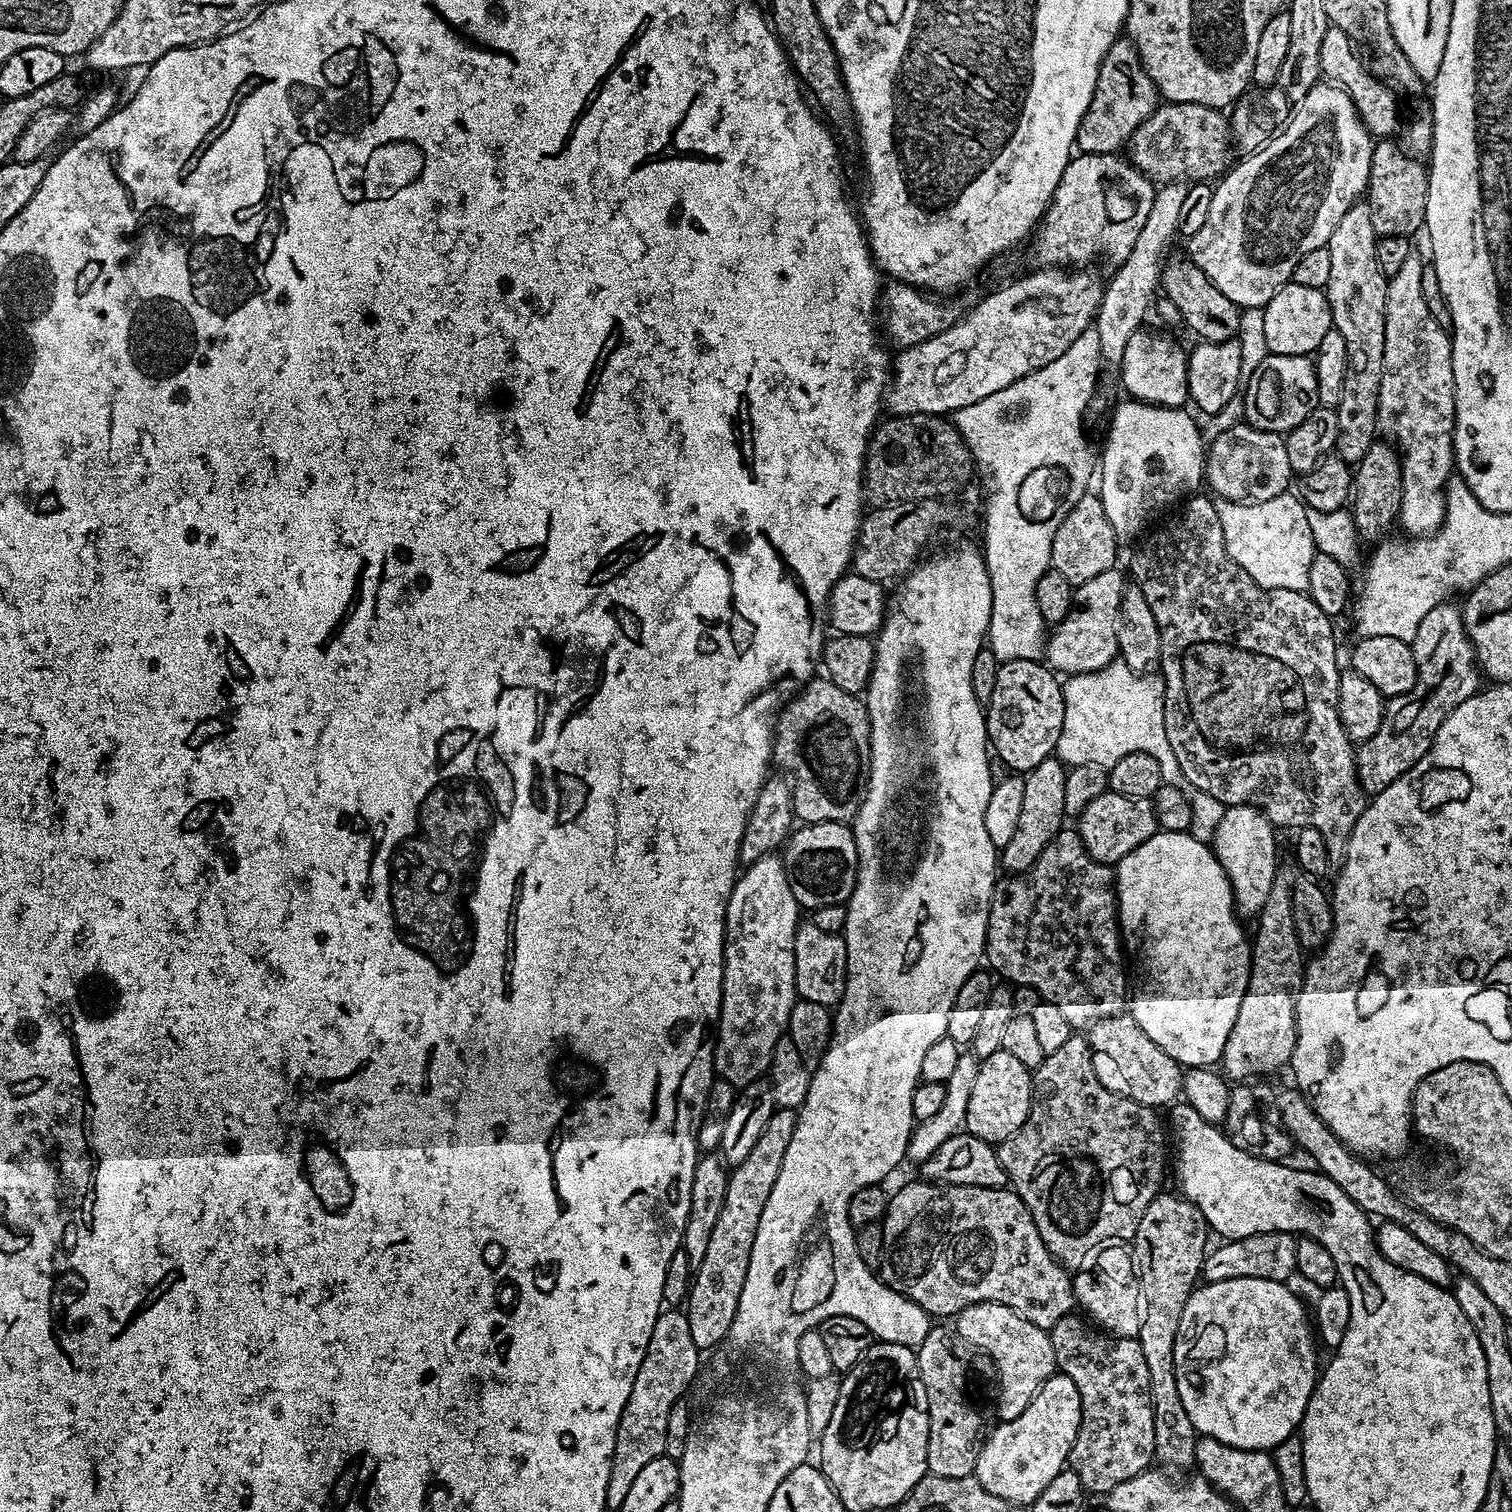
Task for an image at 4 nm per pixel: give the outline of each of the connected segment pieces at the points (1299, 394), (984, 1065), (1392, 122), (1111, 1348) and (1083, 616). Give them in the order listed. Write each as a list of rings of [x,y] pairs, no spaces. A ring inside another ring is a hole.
[[[1269,354],[1243,389],[1243,419],[1253,427],[1264,432],[1287,434],[1306,414],[1318,407],[1318,378],[1316,365],[1311,355],[1275,356]]]
[[[999,1051],[990,1058],[979,1061],[978,1078],[974,1081],[970,1102],[966,1110],[964,1128],[967,1135],[982,1138],[987,1144],[996,1146],[1000,1141],[1010,1138],[1026,1122],[1032,1105],[1033,1073],[1018,1058]]]
[[[1329,27],[1328,33],[1320,43],[1320,71],[1329,81],[1335,82],[1347,92],[1354,102],[1357,114],[1373,137],[1384,138],[1396,128],[1397,93],[1376,79],[1358,59],[1358,53],[1352,43],[1342,34],[1342,30]],[[1328,75],[1328,76],[1327,76]]]
[[[1073,1314],[1062,1318],[1050,1330],[1057,1369],[1068,1376],[1070,1382],[1074,1382],[1074,1386],[1078,1386],[1082,1402],[1080,1429],[1076,1441],[1072,1443],[1068,1464],[1076,1471],[1082,1486],[1089,1493],[1107,1494],[1114,1486],[1143,1472],[1153,1463],[1156,1455],[1150,1370],[1146,1370],[1146,1358],[1142,1358],[1139,1339],[1131,1336],[1113,1336],[1093,1326],[1083,1315],[1079,1315]]]
[[[1119,567],[1111,568],[1075,589],[1072,609],[1046,640],[1046,660],[1057,673],[1081,676],[1083,672],[1102,670],[1117,659],[1116,619],[1126,587],[1126,576],[1124,580],[1120,571]]]

